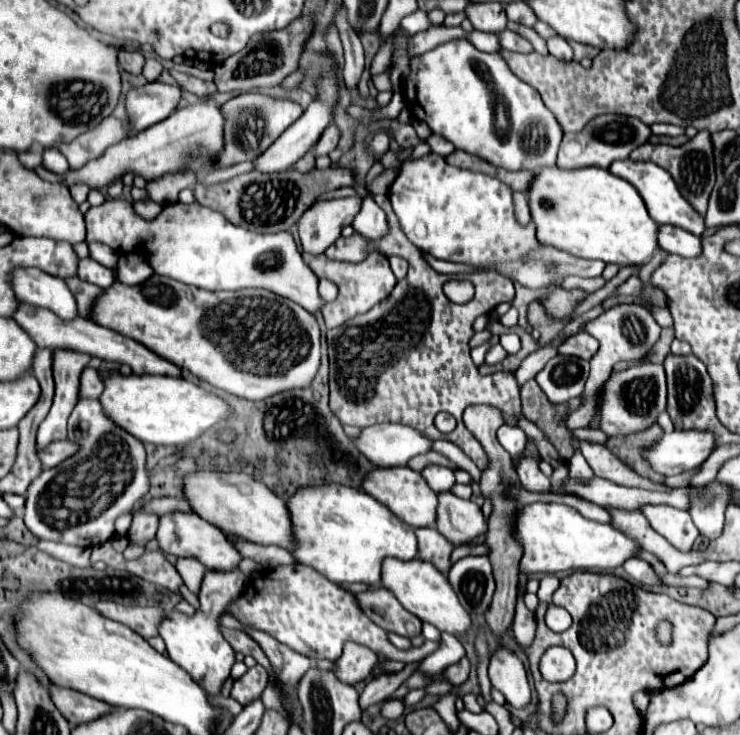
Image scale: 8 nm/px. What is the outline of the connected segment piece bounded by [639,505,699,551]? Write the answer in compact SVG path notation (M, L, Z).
M645 505L639 511L645 515L649 525L659 535L663 535L675 549L691 551L695 539L699 537L699 531L687 511L669 505Z

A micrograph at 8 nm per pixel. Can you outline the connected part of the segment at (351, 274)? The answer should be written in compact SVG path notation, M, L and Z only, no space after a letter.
M371 251L371 253L367 255L367 259L363 259L361 263L333 261L333 259L329 259L329 257L325 257L325 255L307 255L307 253L303 253L303 261L309 265L309 269L311 269L319 279L329 279L329 281L333 281L333 283L337 285L337 289L339 289L337 299L321 309L327 329L333 329L333 327L337 327L337 325L349 321L351 317L369 311L373 305L377 305L381 299L385 299L385 297L393 291L393 285L397 283L395 275L393 275L393 271L391 271L391 267L389 267L389 259L383 257L383 255L377 253L377 251Z

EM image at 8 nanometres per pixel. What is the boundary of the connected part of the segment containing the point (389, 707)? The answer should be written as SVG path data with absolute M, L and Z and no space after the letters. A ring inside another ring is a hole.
M399 699L387 701L387 703L383 703L383 707L381 707L381 715L383 715L385 719L397 719L397 717L403 715L403 711L405 711L405 707L403 707L403 703L401 703Z

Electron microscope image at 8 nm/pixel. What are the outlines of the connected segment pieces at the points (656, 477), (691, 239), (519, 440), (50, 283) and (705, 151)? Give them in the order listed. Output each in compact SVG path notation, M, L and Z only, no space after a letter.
M653 423L653 427L649 427L647 431L639 433L639 435L629 435L629 437L611 437L607 441L607 447L625 463L629 465L633 471L637 471L639 475L655 481L655 483L663 483L665 477L659 475L657 471L651 469L651 465L641 457L639 449L645 449L653 443L657 443L657 437L661 439L663 431L657 423Z
M673 225L659 227L657 243L661 249L681 257L697 257L701 253L701 237Z
M501 425L497 431L497 441L511 457L519 455L525 449L525 433L515 425Z
M15 269L11 287L19 301L45 307L61 319L71 319L77 313L77 303L63 279L45 275L41 269Z
M699 131L691 141L687 141L681 147L669 147L669 145L651 145L645 143L641 147L637 147L631 153L633 161L653 161L659 167L667 169L671 173L671 177L675 179L681 195L691 203L691 207L699 213L705 215L707 211L707 199L709 193L715 185L715 167L713 167L713 147L711 147L711 139L707 131Z

